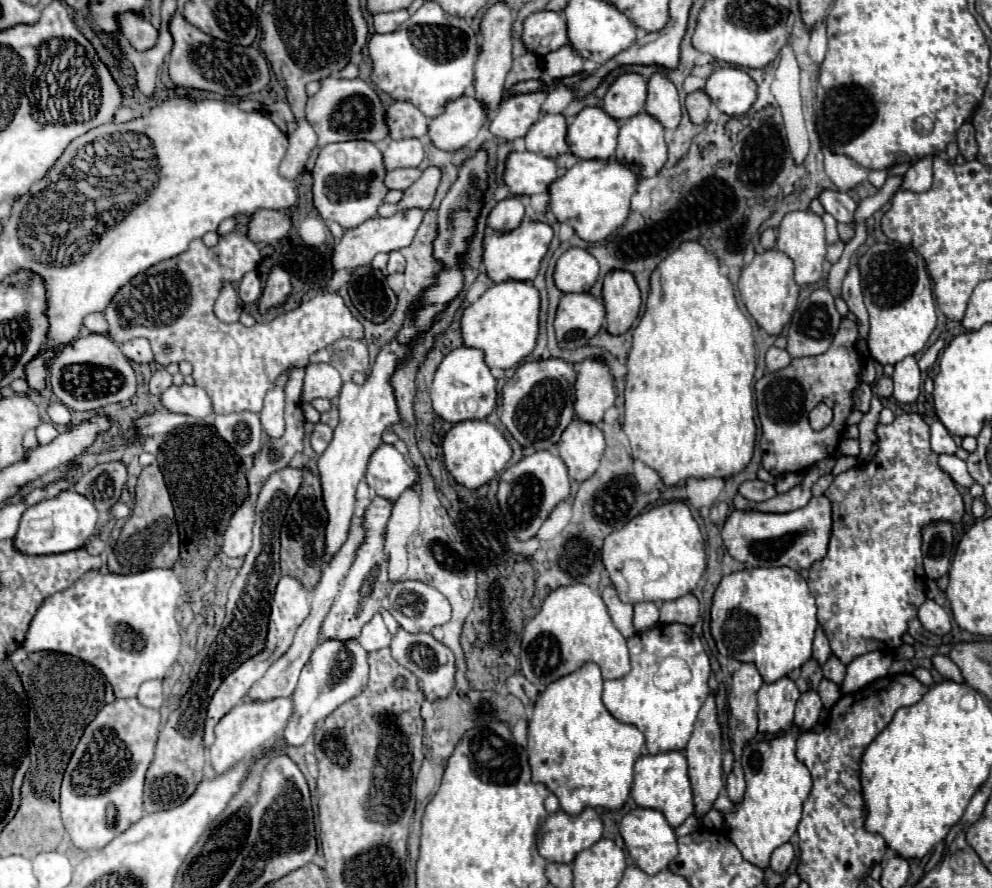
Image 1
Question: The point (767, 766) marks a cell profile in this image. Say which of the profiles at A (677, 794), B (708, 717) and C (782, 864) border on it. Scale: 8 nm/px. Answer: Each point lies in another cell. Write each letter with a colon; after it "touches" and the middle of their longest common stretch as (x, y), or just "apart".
A: apart
B: touches (715, 799)
C: touches (775, 849)

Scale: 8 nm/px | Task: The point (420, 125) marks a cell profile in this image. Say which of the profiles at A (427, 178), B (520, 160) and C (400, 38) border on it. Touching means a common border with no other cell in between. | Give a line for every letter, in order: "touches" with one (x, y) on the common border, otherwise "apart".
A: apart
B: apart
C: touches (414, 105)

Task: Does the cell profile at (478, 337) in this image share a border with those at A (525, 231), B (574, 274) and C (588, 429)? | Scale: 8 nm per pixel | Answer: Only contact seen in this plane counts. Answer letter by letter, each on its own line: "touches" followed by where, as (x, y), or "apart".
A: touches (513, 279)
B: apart
C: apart

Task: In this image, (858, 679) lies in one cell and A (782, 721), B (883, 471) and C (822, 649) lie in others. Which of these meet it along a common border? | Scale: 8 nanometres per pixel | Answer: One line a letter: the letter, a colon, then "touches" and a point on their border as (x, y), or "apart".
A: apart
B: touches (868, 652)
C: apart

